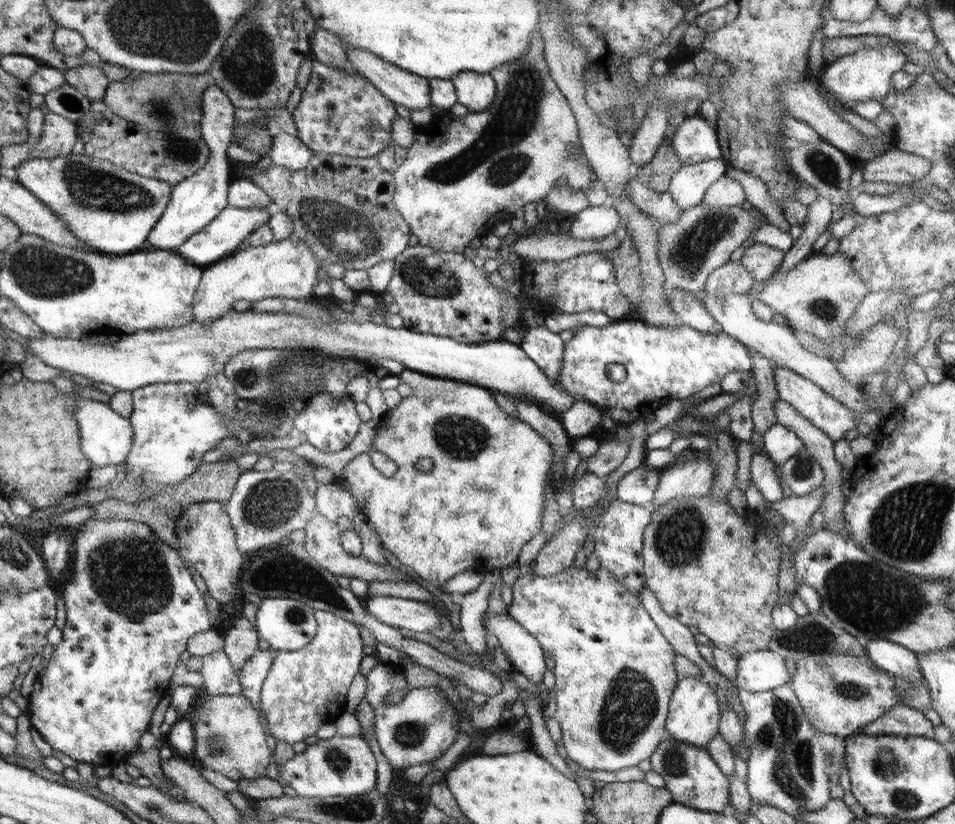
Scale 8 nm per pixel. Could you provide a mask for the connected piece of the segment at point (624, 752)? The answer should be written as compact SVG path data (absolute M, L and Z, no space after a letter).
M570 566L560 572L560 574L550 575L546 577L536 575L520 575L512 586L512 602L507 606L507 612L518 621L528 632L531 632L540 643L540 646L545 652L552 655L554 658L554 671L556 677L555 687L556 696L556 712L553 717L559 722L561 731L563 732L561 742L564 743L566 752L576 764L580 764L586 770L608 770L608 772L618 772L630 766L638 766L642 760L648 760L658 748L658 745L667 736L665 729L666 721L669 712L670 697L676 683L679 681L677 672L674 666L675 650L674 647L667 641L667 638L662 634L654 619L649 615L649 612L642 606L639 598L631 593L627 586L619 581L613 574L606 570L596 570L588 572L587 568L576 568Z

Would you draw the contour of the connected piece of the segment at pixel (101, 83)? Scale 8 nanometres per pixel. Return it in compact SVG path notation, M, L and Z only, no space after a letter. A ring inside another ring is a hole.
M84 64L63 73L66 84L78 89L92 102L102 101L111 84L106 74L96 65Z

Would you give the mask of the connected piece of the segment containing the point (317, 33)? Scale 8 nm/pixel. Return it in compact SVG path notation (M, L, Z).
M317 27L311 37L312 54L318 61L334 69L344 69L349 63L344 42L329 30Z

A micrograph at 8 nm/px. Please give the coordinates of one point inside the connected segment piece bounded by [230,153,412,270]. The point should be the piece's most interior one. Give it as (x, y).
(343, 208)

